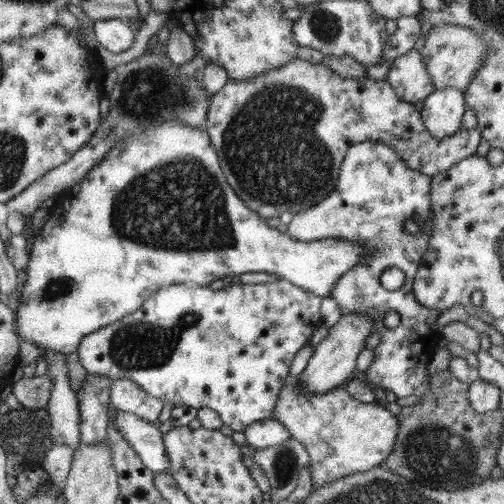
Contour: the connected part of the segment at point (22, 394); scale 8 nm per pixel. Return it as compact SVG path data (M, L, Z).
M46 373L42 376L24 375L12 384L13 395L23 408L43 411L50 400L53 380Z

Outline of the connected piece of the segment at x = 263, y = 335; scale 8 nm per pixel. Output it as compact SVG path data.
M277 278L274 282L265 282L264 284L242 284L236 280L236 282L232 281L229 287L223 287L216 291L210 290L210 287L198 285L188 288L184 288L182 285L170 285L152 293L132 314L127 314L124 318L85 336L75 351L78 352L80 364L90 374L100 375L111 381L116 378L128 378L148 394L163 400L163 402L170 402L175 407L190 406L196 410L202 407L211 408L219 414L223 424L230 426L236 432L243 432L253 422L274 418L280 389L290 380L289 370L294 356L302 346L309 342L313 332L322 324L321 297L284 279Z

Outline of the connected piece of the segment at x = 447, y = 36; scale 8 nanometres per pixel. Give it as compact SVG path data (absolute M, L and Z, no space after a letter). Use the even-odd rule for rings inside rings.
M452 24L425 30L426 44L420 50L420 55L436 91L445 88L466 90L468 84L472 82L474 73L482 66L482 59L486 55L486 44L480 37L473 30Z

